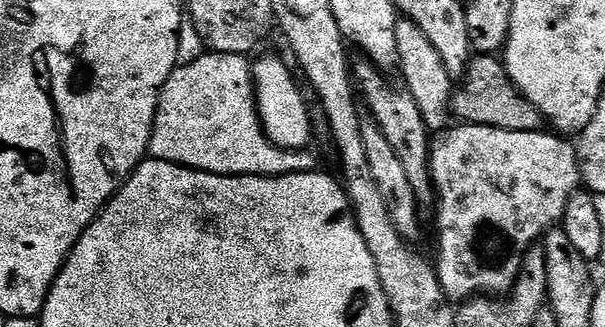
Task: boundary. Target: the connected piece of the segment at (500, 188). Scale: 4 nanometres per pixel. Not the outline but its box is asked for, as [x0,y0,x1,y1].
[429,124,582,304]

